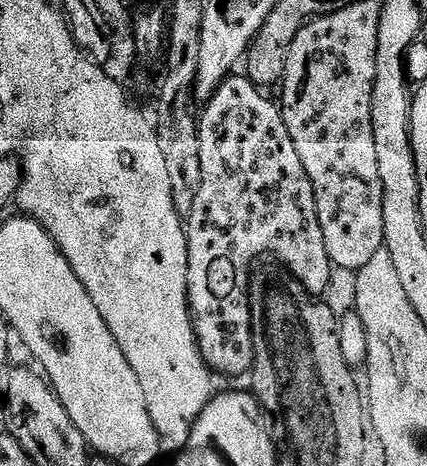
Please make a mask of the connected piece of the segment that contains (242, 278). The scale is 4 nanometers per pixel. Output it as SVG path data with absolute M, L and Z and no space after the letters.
M235 73L230 79L217 88L215 96L205 104L199 121L199 144L201 145L201 185L197 193L197 201L193 201L191 214L186 216L187 248L189 249L189 269L187 270L187 308L191 310L191 324L197 337L197 345L201 357L212 372L223 375L243 375L250 372L255 363L253 349L253 333L251 332L251 277L256 266L255 259L262 255L272 255L290 271L295 280L310 294L316 297L326 296L327 286L331 283L331 258L325 249L325 233L321 233L321 221L317 217L317 201L313 197L313 181L309 181L309 173L305 173L305 165L301 165L301 157L297 153L297 145L293 145L293 137L289 137L289 129L283 120L283 113L278 102L270 103L264 92L256 87L246 74Z

